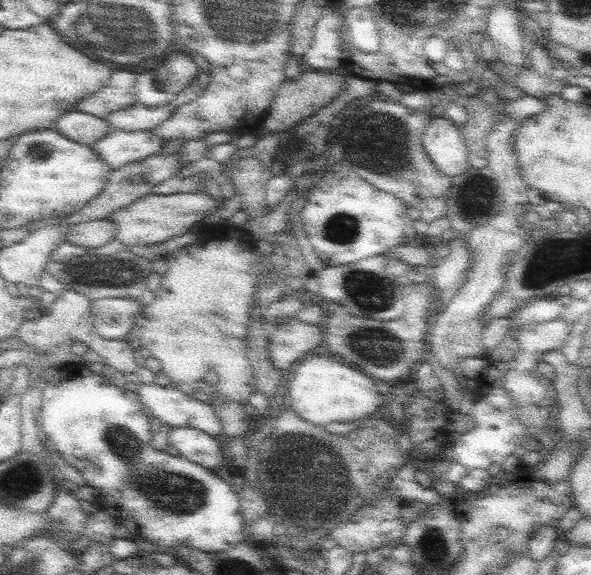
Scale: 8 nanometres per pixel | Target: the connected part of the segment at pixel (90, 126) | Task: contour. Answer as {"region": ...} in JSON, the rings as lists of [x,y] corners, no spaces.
{"region":[[[74,110],[63,113],[54,129],[76,143],[94,146],[114,127],[109,125],[106,118]]]}

